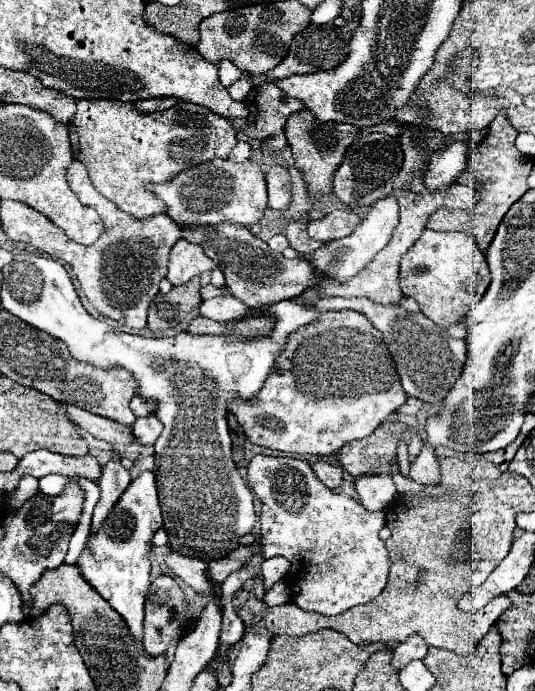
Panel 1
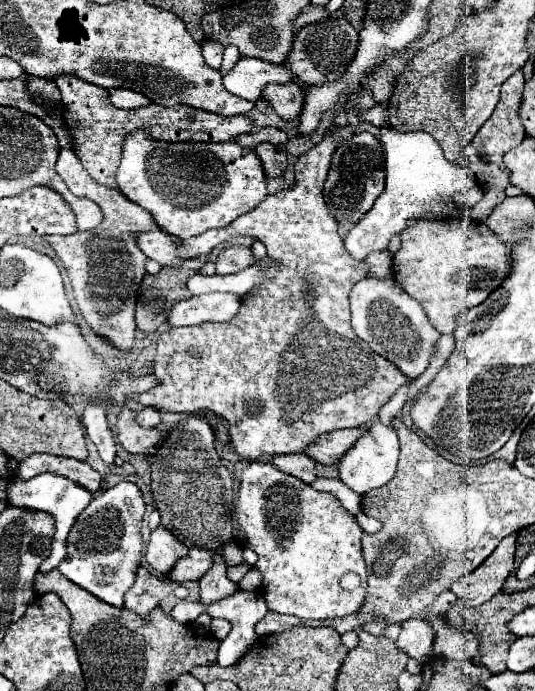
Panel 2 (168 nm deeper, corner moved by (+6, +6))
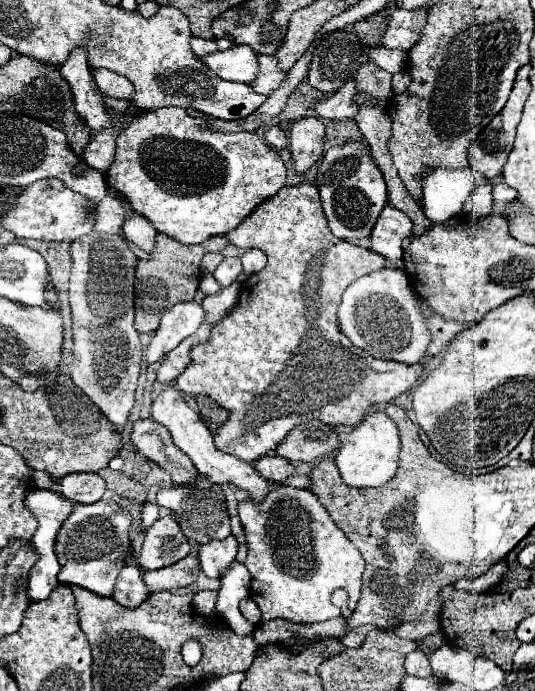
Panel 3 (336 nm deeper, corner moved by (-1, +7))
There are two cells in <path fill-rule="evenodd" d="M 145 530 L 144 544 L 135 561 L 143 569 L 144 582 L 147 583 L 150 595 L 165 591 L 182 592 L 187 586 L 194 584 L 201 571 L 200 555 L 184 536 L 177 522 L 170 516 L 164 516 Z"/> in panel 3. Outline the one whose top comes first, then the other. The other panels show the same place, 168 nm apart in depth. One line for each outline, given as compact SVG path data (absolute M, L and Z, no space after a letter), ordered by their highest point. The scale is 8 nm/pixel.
M170 516L158 518L145 530L144 544L135 560L143 571L165 568L191 552L191 543Z
M192 547L182 560L158 570L143 571L143 577L150 595L165 591L182 592L196 582L200 571L200 555Z

